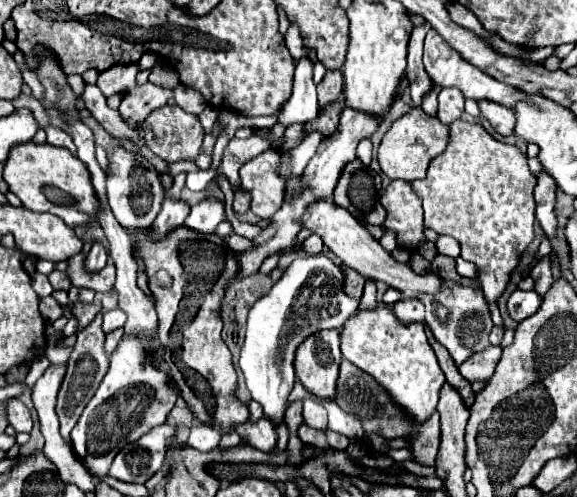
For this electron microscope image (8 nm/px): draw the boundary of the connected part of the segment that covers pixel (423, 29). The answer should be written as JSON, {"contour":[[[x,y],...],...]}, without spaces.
{"contour":[[[424,21],[422,25],[412,29],[410,41],[408,41],[408,67],[406,67],[406,75],[410,81],[410,93],[412,93],[412,101],[418,107],[422,103],[422,97],[430,91],[432,81],[426,75],[426,69],[422,65],[422,45],[424,45],[424,35],[428,33],[430,23]]]}

